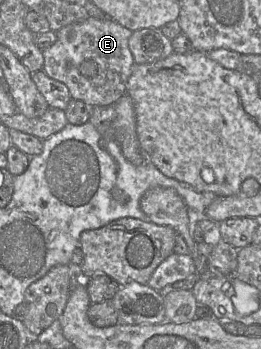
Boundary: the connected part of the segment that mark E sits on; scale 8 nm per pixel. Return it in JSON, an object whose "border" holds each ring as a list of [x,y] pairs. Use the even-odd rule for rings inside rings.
{"border":[[[109,17],[88,18],[66,25],[55,32],[56,42],[43,50],[42,70],[50,78],[64,83],[72,99],[81,100],[91,107],[112,105],[126,93],[127,82],[135,65],[128,46],[132,32]],[[85,60],[97,64],[98,74],[95,77],[88,78],[80,73],[79,66]]]}

